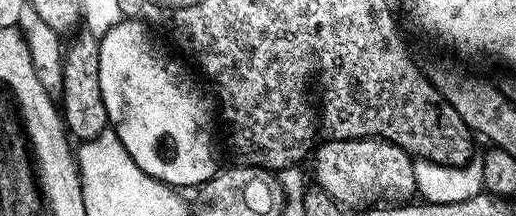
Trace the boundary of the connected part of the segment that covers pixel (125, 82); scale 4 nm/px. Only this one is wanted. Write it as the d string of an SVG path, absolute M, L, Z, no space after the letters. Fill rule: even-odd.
M122 18L105 36L99 37L98 82L102 82L102 102L106 102L109 125L143 172L177 189L191 189L205 184L218 171L216 144L212 141L214 100L210 92L208 97L207 90L192 77L193 69L188 69L178 57L171 56L156 41L155 35L157 33L144 21Z

